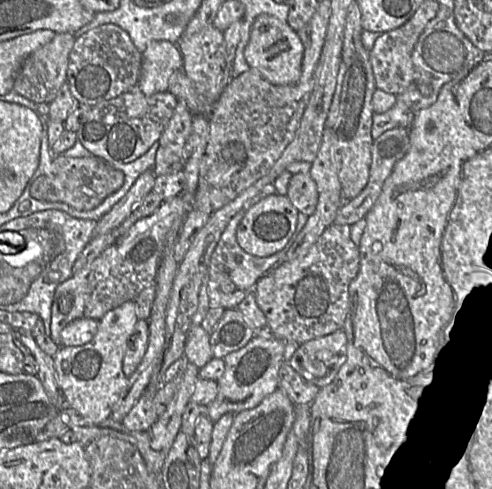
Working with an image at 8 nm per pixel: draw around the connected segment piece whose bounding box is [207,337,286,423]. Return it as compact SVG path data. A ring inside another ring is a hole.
M255 337L244 348L225 356L224 375L217 384L216 399L207 408L208 418L215 423L227 413L238 414L253 409L271 395L279 386L279 370L285 363L285 346L283 341L274 337Z

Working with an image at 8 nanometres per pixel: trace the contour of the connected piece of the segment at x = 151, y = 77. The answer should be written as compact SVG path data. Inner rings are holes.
M151 41L142 53L141 72L137 87L147 96L165 92L170 77L182 68L182 56L177 44Z

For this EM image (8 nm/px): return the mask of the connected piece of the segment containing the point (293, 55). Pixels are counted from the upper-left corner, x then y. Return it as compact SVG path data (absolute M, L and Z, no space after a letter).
M268 14L259 15L250 31L250 38L244 49L244 58L251 69L256 70L273 85L293 85L300 76L304 46L298 36L286 22Z

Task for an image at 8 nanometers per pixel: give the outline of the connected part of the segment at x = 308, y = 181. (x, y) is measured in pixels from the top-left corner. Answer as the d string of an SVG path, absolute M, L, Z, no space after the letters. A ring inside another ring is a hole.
M296 173L292 175L286 196L303 215L310 216L315 212L318 191L316 183L309 174Z

